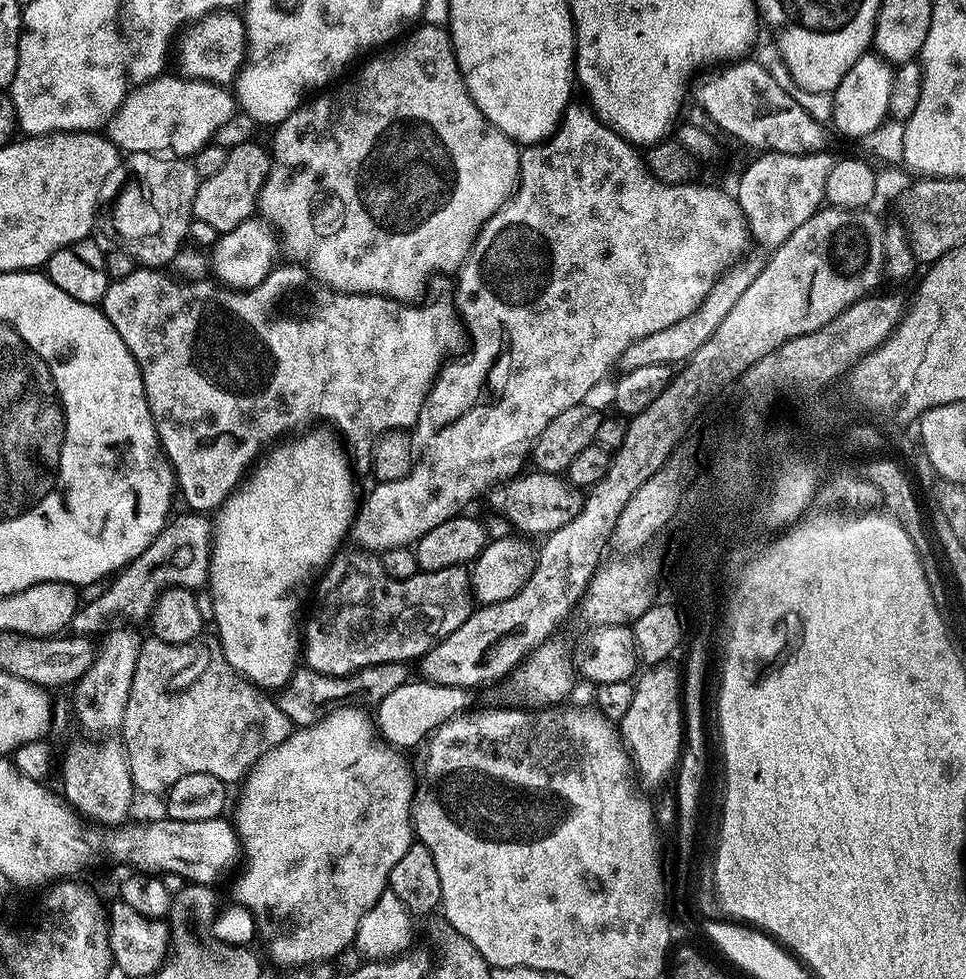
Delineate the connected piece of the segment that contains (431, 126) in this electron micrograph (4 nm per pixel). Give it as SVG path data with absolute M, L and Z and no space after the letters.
M421 23L413 27L399 42L393 43L387 50L377 51L368 59L372 58L349 80L341 79L335 86L313 95L292 111L290 118L275 125L273 132L276 133L272 136L272 144L270 143L272 165L260 191L258 212L278 237L279 251L284 251L284 256L288 259L285 261L304 268L312 275L313 280L320 281L327 288L336 292L359 292L362 296L388 296L391 300L416 302L427 290L431 276L436 276L439 272L455 273L459 269L481 226L512 199L520 182L521 149L515 140L495 128L482 114L482 110L478 110L474 98L470 98L447 27Z

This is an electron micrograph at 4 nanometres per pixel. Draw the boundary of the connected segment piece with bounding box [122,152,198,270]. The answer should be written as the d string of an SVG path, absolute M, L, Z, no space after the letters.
M137 152L133 160L136 161L130 164L130 174L144 176L152 184L156 208L150 212L150 220L156 222L156 230L148 242L140 242L138 238L126 238L122 241L122 248L135 258L137 265L160 270L170 264L188 240L188 226L194 219L192 203L198 183L196 167L184 158L182 166L176 166L176 158L151 152Z

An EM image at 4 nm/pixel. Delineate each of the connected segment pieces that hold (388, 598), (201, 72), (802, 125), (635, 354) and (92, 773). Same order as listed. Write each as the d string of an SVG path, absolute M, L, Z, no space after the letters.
M355 551L337 555L314 588L312 617L309 620L307 617L306 627L302 632L302 656L307 667L316 672L349 676L360 668L386 662L403 664L419 661L438 641L454 634L454 630L458 630L458 626L462 626L462 622L466 622L466 618L474 610L474 592L470 587L470 572L467 567L455 564L433 572L417 571L415 576L405 580L389 580L386 570L382 570L375 555Z
M221 10L201 16L188 24L179 33L179 38L180 53L176 56L180 63L179 75L189 80L208 80L212 84L225 86L235 81L248 51L248 34L244 30L243 19L235 11Z
M755 60L737 61L719 72L703 84L698 102L725 135L730 134L756 152L806 156L827 149L825 125L811 118Z
M726 274L717 280L702 306L694 310L690 318L682 318L682 322L674 322L674 326L666 326L666 330L658 330L658 334L646 334L646 338L638 338L638 342L626 346L626 350L620 355L618 361L619 371L625 373L630 370L639 370L642 366L658 366L659 364L680 366L687 362L698 350L698 346L702 346L702 342L706 342L706 338L710 338L714 330L718 330L722 318L730 314L734 302L742 298L742 290L746 290L749 277L732 275L736 274Z
M76 740L64 756L64 789L62 795L82 816L111 826L121 825L129 819L134 785L128 769L128 757L121 745L87 744Z

